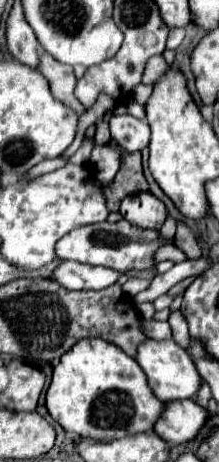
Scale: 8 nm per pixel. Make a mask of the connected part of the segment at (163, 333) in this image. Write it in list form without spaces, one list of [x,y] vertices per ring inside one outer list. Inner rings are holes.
[[[142,320],[144,332],[152,340],[172,340],[172,328],[168,322],[156,322],[156,320]]]

